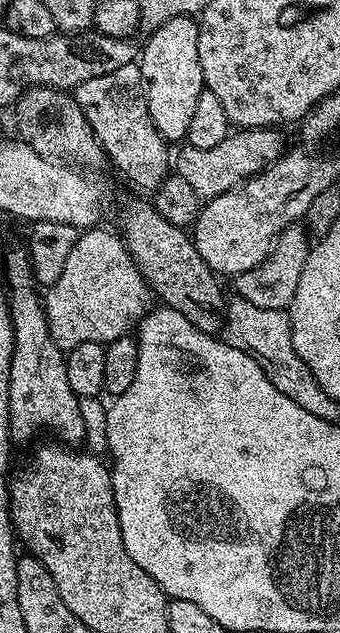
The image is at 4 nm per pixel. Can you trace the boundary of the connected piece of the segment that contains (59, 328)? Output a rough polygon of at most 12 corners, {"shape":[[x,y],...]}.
{"shape":[[104,226],[43,293],[61,350],[129,335],[154,293]]}

